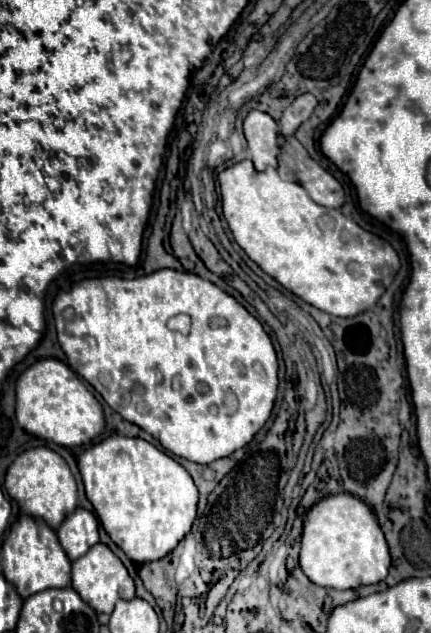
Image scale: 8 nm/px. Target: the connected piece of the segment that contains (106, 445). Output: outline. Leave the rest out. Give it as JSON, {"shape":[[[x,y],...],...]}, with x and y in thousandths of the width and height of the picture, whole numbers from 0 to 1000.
{"shape":[[[260,686],[181,720],[200,784],[251,847],[320,888],[381,882],[441,840],[455,818],[459,771],[445,752],[385,714],[329,692]]]}

